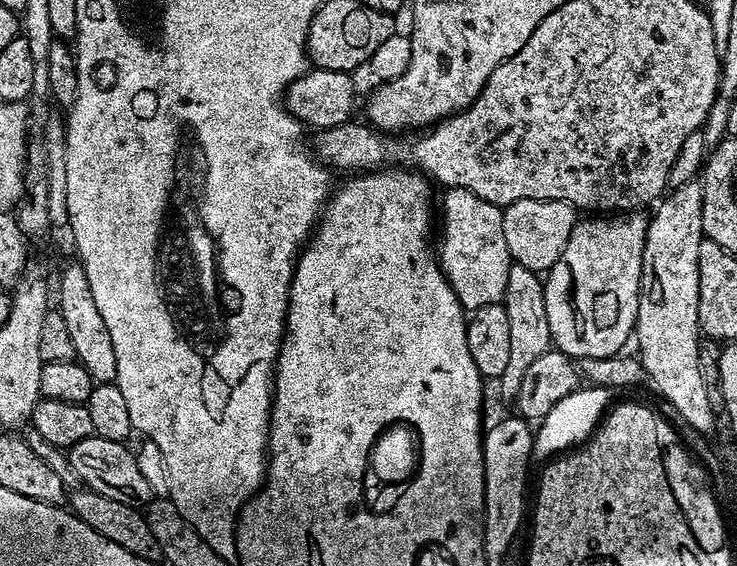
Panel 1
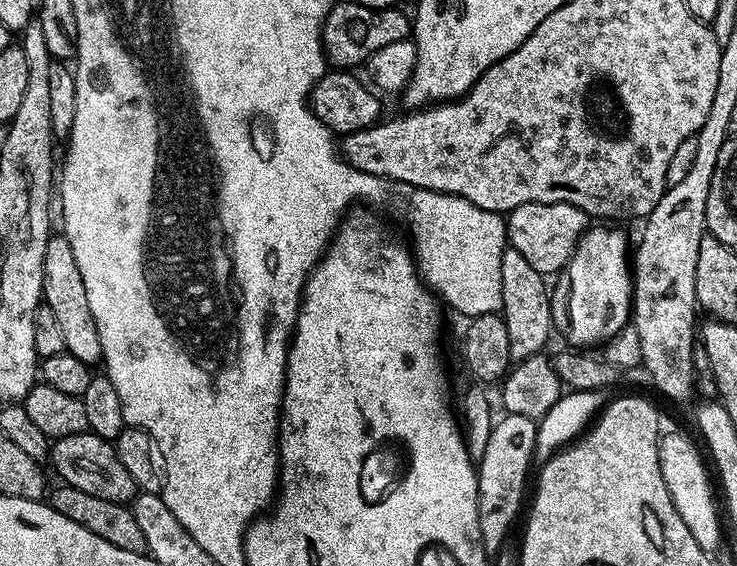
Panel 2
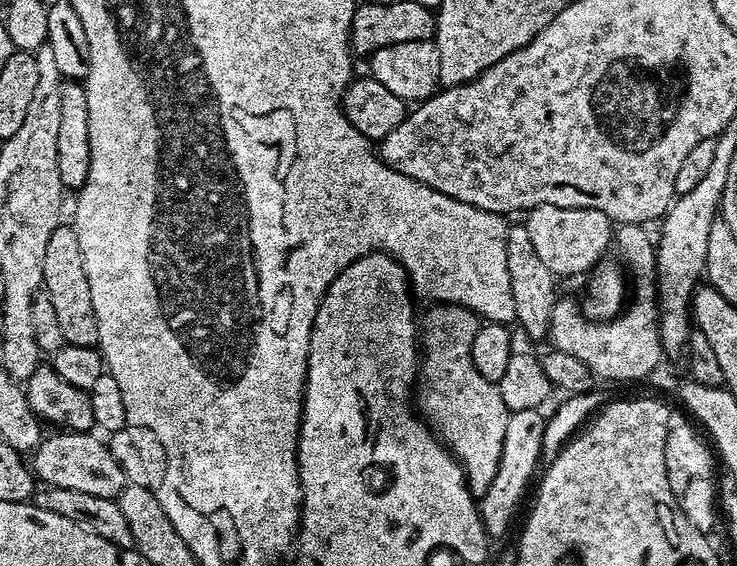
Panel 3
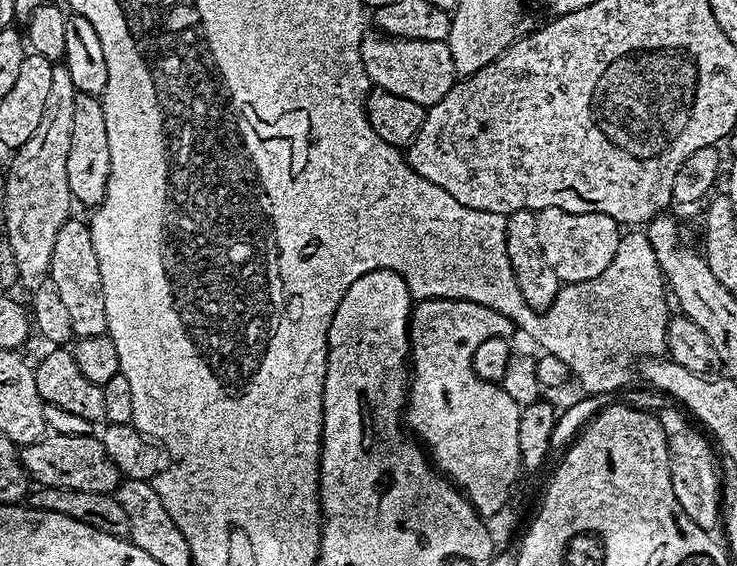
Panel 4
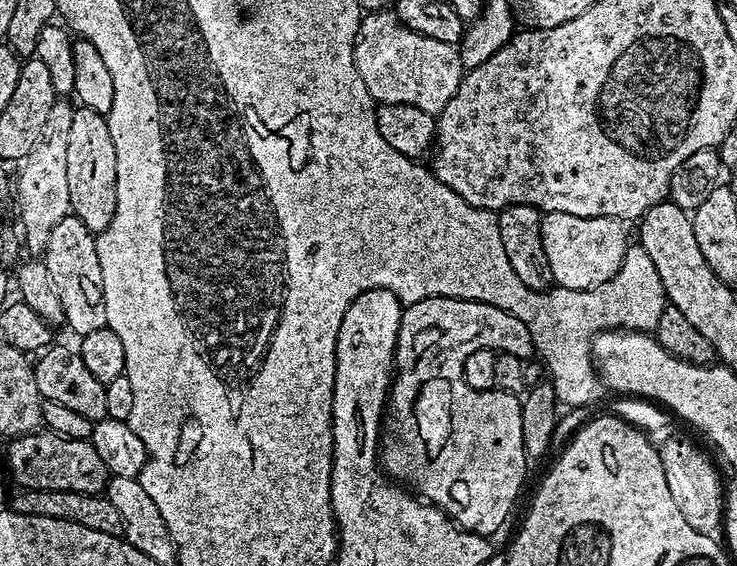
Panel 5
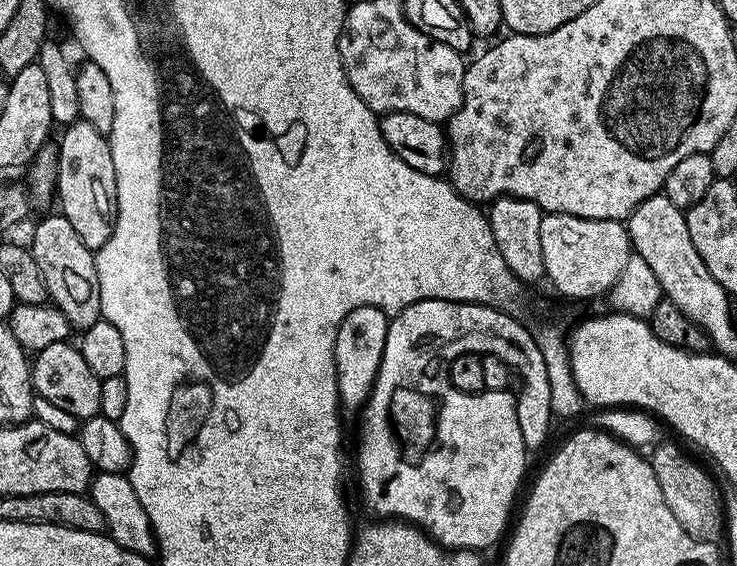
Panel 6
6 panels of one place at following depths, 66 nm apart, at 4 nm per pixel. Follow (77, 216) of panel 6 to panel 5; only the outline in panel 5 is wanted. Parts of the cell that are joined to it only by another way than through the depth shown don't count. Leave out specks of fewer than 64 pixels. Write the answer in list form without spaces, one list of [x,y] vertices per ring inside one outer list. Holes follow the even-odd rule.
[[[78,106],[73,114],[66,144],[66,178],[73,215],[79,217],[94,234],[103,232],[116,209],[117,158],[107,117],[89,107]]]

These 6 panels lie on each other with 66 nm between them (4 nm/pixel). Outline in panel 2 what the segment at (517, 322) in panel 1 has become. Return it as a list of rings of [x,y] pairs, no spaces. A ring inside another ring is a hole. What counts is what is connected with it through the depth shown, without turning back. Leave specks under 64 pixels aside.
[[[505,247],[502,254],[502,315],[506,322],[506,334],[510,334],[510,354],[519,362],[543,353],[548,339],[554,336],[552,323],[552,302],[549,285],[544,285],[545,277],[518,250]]]

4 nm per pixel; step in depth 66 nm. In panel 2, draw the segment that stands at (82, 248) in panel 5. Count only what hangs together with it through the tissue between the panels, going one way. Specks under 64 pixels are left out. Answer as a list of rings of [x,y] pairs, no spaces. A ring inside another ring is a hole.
[[[56,234],[49,239],[48,253],[44,255],[44,298],[43,303],[54,310],[54,318],[58,318],[58,327],[62,329],[64,351],[89,366],[101,363],[104,351],[98,338],[98,326],[94,322],[94,314],[90,314],[90,302],[86,302],[86,282],[82,282],[82,270],[78,270],[78,262],[74,262],[74,254],[70,242],[63,234]]]

